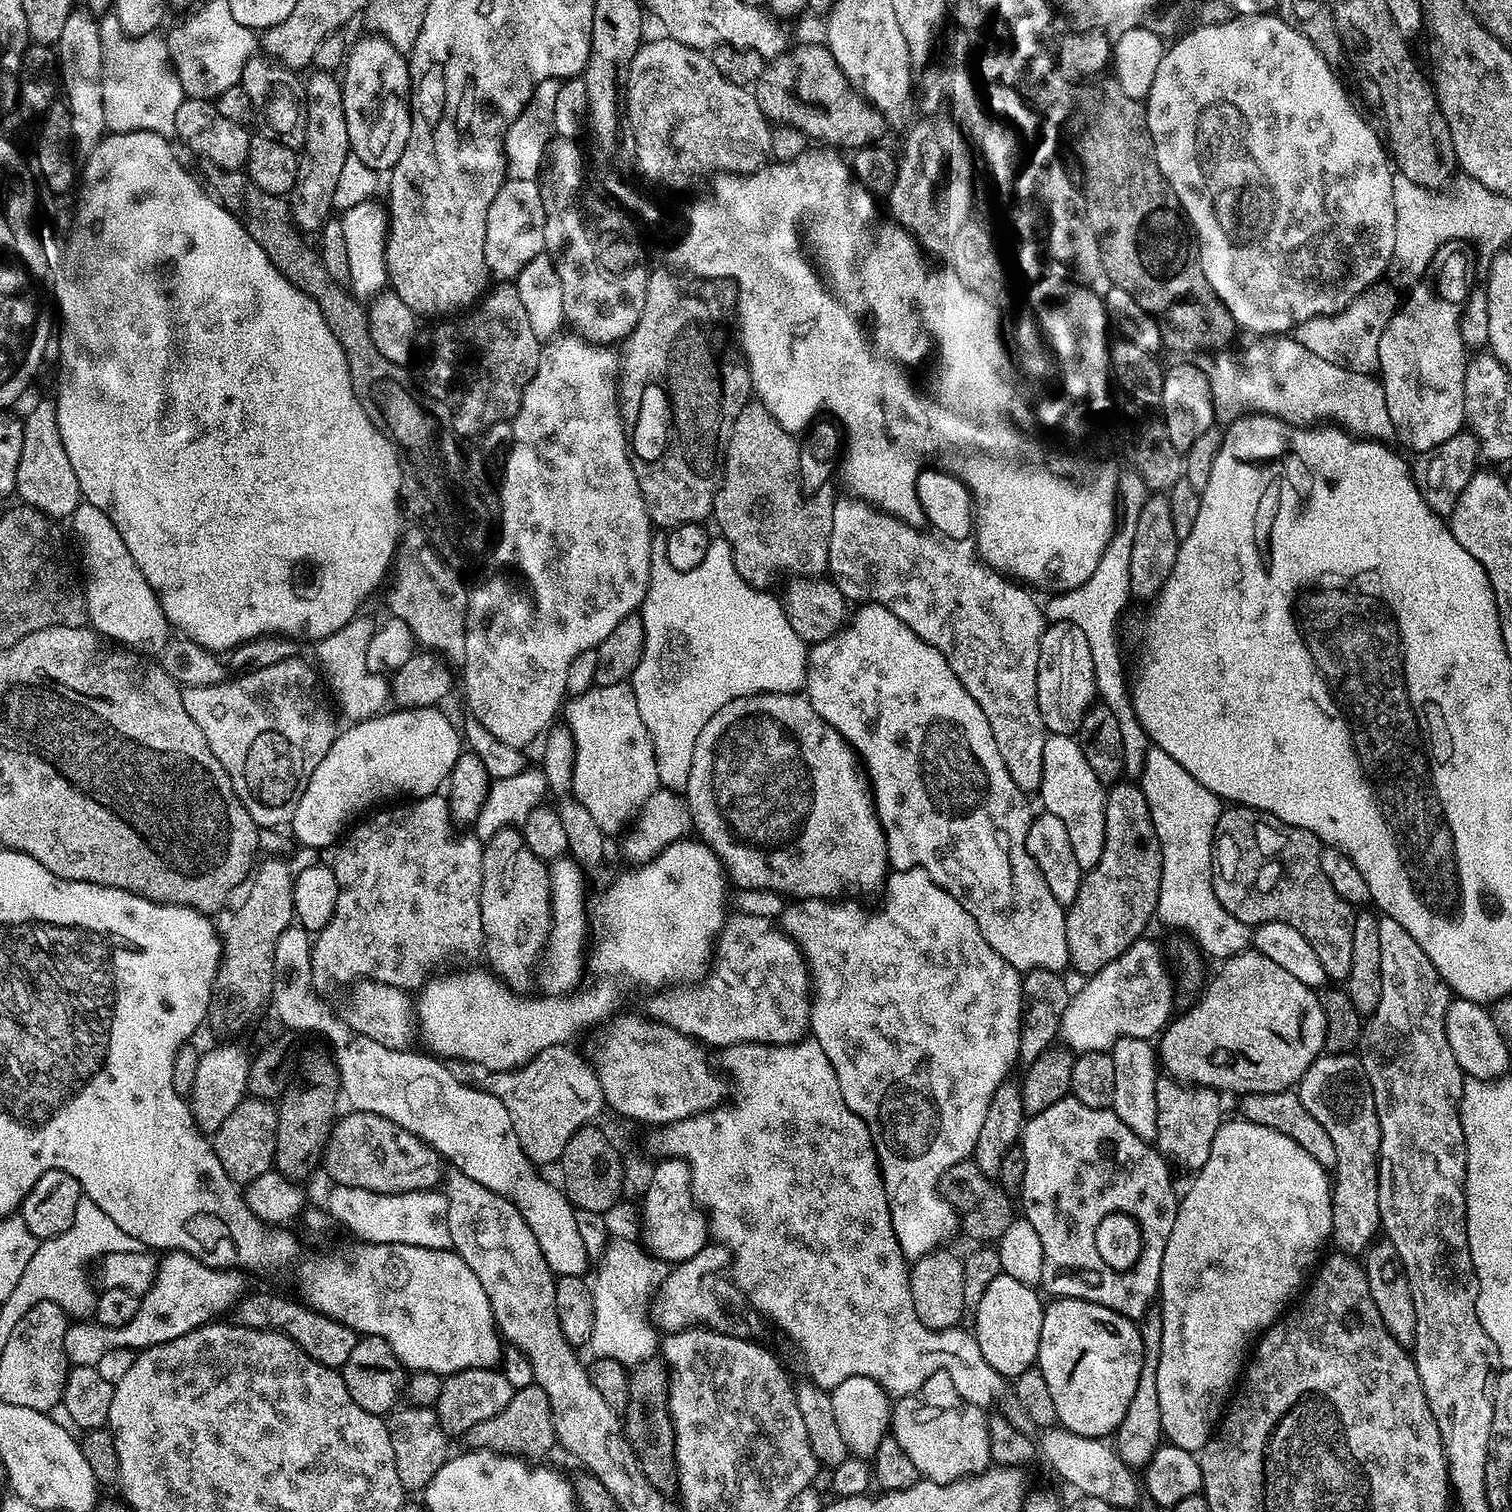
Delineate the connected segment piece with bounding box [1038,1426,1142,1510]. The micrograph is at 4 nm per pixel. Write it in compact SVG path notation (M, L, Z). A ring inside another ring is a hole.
M1053 1426L1043 1429L1038 1437L1038 1452L1062 1479L1077 1488L1080 1496L1102 1498L1110 1506L1122 1506L1125 1510L1142 1500L1142 1484L1137 1473L1116 1453L1111 1443L1095 1436L1079 1436L1067 1428Z

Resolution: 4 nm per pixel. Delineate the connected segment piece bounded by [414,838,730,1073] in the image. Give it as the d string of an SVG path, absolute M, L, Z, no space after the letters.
M685 838L682 840L675 841L672 845L668 845L666 849L662 850L660 854L658 854L656 857L654 857L650 861L646 861L645 864L639 865L639 866L632 866L629 867L629 872L620 872L617 874L616 877L613 878L612 881L608 884L608 889L605 890L605 892L600 892L597 894L596 897L591 897L590 903L588 904L588 918L590 921L590 951L587 953L586 956L586 968L589 973L592 972L596 976L601 976L604 980L596 980L593 982L592 985L587 988L587 986L581 987L579 990L566 995L566 996L554 996L551 998L539 998L540 1000L524 1000L528 998L521 998L517 993L505 988L503 980L500 979L499 976L493 974L491 971L485 970L483 967L476 968L473 970L473 972L452 972L449 974L449 976L439 976L440 974L433 975L431 979L425 983L424 987L419 989L418 995L420 997L415 997L414 1000L414 1020L415 1023L418 1025L418 1032L420 1035L420 1032L422 1035L424 1035L424 1044L423 1046L429 1053L435 1054L437 1057L440 1058L447 1058L449 1061L452 1060L469 1060L472 1064L477 1064L480 1068L488 1068L487 1071L489 1073L493 1072L499 1072L500 1070L508 1070L509 1064L515 1064L520 1063L521 1061L527 1060L528 1056L531 1056L532 1052L542 1052L542 1050L546 1050L548 1047L550 1047L551 1044L566 1044L571 1045L573 1043L572 1039L575 1038L576 1035L579 1034L580 1031L583 1030L583 1028L592 1028L595 1026L595 1024L603 1025L605 1022L613 1019L617 1015L618 1009L616 1009L616 1003L620 1000L620 988L618 985L615 984L612 980L629 980L632 984L641 984L644 988L652 988L648 990L668 990L671 989L673 986L692 986L695 985L697 982L705 979L707 977L709 971L710 971L710 965L714 959L714 949L716 946L716 937L720 935L720 931L724 929L724 922L726 919L726 911L724 912L724 895L727 894L728 888L730 889L730 881L724 871L724 867L722 866L722 862L719 860L718 857L714 854L714 850L710 850L707 848L704 844L704 841L699 838Z

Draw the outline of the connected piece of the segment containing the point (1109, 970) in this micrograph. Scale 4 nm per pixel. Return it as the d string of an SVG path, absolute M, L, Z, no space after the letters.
M1141 938L1134 941L1134 943L1126 949L1117 960L1111 960L1105 968L1098 970L1093 976L1087 977L1087 979L1083 981L1084 985L1082 985L1077 992L1075 989L1074 995L1069 999L1068 1005L1066 1006L1066 1014L1062 1014L1062 1022L1060 1023L1060 1033L1058 1036L1062 1041L1063 1047L1071 1048L1073 1053L1076 1054L1082 1052L1107 1052L1114 1046L1114 1042L1118 1042L1122 1038L1142 1038L1143 1040L1152 1040L1153 1038L1159 1037L1164 1029L1168 1027L1170 1017L1173 1015L1172 976L1168 973L1167 966L1164 965L1164 956L1160 953L1159 946L1156 945L1154 941L1148 939L1149 938Z

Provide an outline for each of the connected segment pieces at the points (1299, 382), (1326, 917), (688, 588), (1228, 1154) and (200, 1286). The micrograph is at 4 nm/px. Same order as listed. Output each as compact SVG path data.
M1288 334L1260 338L1257 344L1249 346L1245 352L1231 356L1231 351L1220 350L1215 354L1210 352L1199 353L1194 363L1206 374L1210 382L1210 394L1216 420L1221 425L1227 426L1239 416L1259 414L1261 416L1277 416L1287 424L1301 426L1316 426L1321 422L1331 422L1352 435L1370 440L1388 442L1396 435L1394 422L1390 422L1390 410L1386 410L1386 394L1384 385L1375 375L1366 372L1355 372L1343 368L1333 362L1326 362L1318 358L1305 346L1300 345Z
M1225 807L1212 843L1212 885L1218 902L1243 924L1282 922L1294 926L1312 944L1327 977L1344 982L1350 974L1354 950L1354 908L1338 898L1334 886L1322 874L1321 847L1310 830L1290 826L1273 812Z
M716 534L709 539L706 546L706 558L694 566L694 570L674 570L670 562L666 559L666 539L656 538L652 541L650 550L650 582L648 583L648 593L644 599L644 605L640 607L639 617L644 624L644 649L642 658L634 670L630 681L634 690L634 698L638 702L638 714L642 714L642 722L646 722L646 730L652 739L654 746L654 758L658 766L658 778L660 788L668 789L674 793L683 793L690 782L690 766L694 762L694 746L698 746L698 734L702 734L702 726L726 706L726 702L734 702L743 696L757 696L763 692L790 692L799 693L808 683L808 648L798 634L794 634L794 626L790 626L790 618L786 618L783 603L779 599L772 597L773 593L768 590L751 588L745 580L738 574L734 566L734 558L730 550L730 542L726 538Z
M1235 1119L1221 1123L1218 1134L1214 1134L1206 1166L1191 1177L1188 1193L1179 1197L1174 1230L1162 1254L1158 1293L1162 1342L1157 1366L1161 1430L1167 1443L1193 1454L1212 1439L1229 1403L1229 1393L1241 1379L1242 1361L1258 1337L1285 1315L1296 1288L1303 1289L1309 1283L1325 1251L1324 1243L1327 1245L1332 1235L1329 1169L1306 1154L1294 1138L1286 1138L1286 1134L1270 1130L1270 1126Z
M168 1250L163 1256L157 1266L156 1279L148 1292L140 1297L138 1314L134 1314L126 1326L102 1326L95 1322L69 1323L66 1330L69 1365L95 1368L110 1351L123 1348L143 1350L174 1338L182 1338L182 1334L190 1334L190 1330L223 1317L220 1316L223 1312L231 1313L245 1299L243 1271L211 1268L188 1252Z

